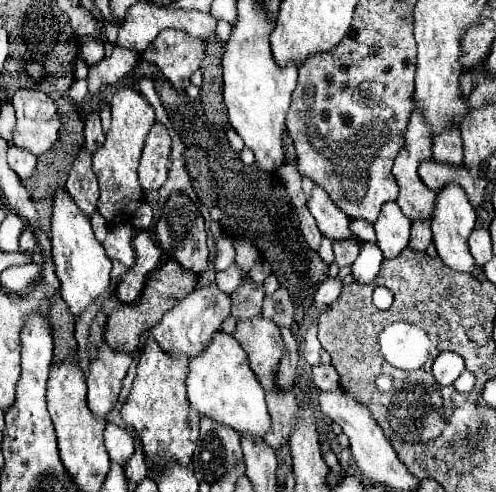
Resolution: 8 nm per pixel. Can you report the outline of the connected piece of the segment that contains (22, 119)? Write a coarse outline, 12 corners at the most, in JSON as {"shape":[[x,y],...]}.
{"shape":[[18,90],[14,144],[46,154],[60,132],[54,100]]}

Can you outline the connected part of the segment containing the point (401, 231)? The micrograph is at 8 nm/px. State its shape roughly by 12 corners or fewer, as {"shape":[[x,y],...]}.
{"shape":[[382,206],[374,230],[384,258],[408,246],[412,222],[394,206]]}

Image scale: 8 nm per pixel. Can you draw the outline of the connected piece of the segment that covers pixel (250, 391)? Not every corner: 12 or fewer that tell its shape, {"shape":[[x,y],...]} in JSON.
{"shape":[[232,336],[190,360],[200,418],[264,438],[264,390]]}

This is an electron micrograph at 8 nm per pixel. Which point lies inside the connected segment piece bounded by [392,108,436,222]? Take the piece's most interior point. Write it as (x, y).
(415, 201)

